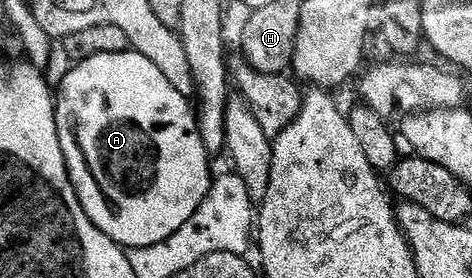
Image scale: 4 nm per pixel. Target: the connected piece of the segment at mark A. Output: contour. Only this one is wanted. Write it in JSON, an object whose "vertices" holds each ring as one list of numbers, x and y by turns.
{"vertices":[[127,51,116,55,92,55,92,59,84,59,77,62,66,73,66,78,62,81,62,86,56,89,56,100,54,102,54,114,56,115,56,131,60,135,60,147,64,151,64,159,68,167,68,175,71,179,78,177,91,177,94,185,111,201,114,205,86,205,88,219,104,235,108,235,115,243,125,247,127,250,139,249,140,247,152,247,152,243,160,243,168,239,168,235,176,235,192,215,196,215,196,207,204,203,212,184,212,172,210,173,211,154,206,152,204,143,200,139,198,130,198,118,191,102,168,79,164,79,163,73,154,66,149,59,144,59,144,55]]}

